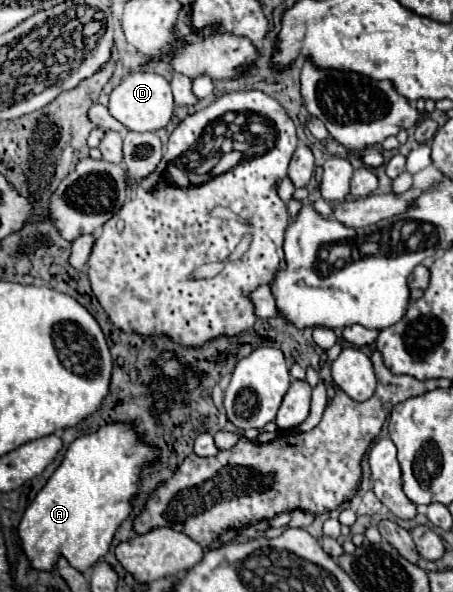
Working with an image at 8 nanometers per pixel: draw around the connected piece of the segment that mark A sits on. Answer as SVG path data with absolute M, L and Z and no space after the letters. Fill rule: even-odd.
M120 423L106 425L96 433L78 437L68 447L62 465L54 471L54 475L48 479L44 489L30 503L18 525L22 551L28 557L30 567L38 571L54 571L58 567L60 557L64 557L80 573L94 567L100 561L100 557L108 553L108 547L112 543L118 525L130 513L130 499L138 491L140 469L150 465L150 461L154 461L156 457L158 457L158 449L140 443L138 435L132 431L132 425L120 425Z

